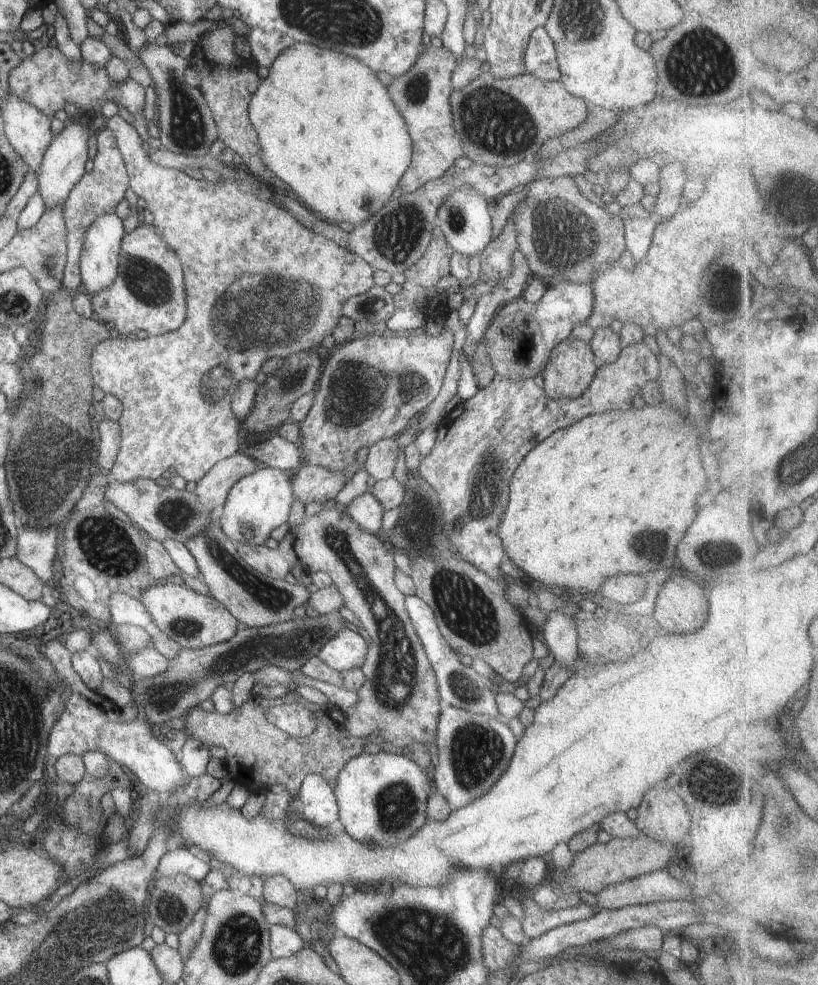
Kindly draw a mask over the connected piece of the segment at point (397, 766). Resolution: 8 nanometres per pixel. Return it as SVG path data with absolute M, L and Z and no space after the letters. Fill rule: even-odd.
M386 751L362 753L349 760L337 774L334 794L339 808L337 827L358 842L398 846L426 824L427 802L434 792L430 771L405 755Z

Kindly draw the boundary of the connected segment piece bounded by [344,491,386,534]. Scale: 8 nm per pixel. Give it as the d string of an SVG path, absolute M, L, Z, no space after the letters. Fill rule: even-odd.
M369 491L354 497L344 507L348 513L364 530L376 534L381 530L381 522L385 508L382 503Z

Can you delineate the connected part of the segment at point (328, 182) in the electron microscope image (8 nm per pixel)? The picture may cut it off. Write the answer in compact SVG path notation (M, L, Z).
M307 42L293 44L278 54L269 66L268 76L261 81L260 86L250 99L248 112L249 119L259 138L262 160L270 169L270 172L273 172L282 182L285 182L293 190L293 196L302 204L313 210L321 219L337 225L340 222L351 222L356 226L358 223L366 222L366 219L370 218L376 210L380 210L390 201L402 175L408 170L414 154L413 142L405 118L398 110L393 98L390 98L386 86L378 80L378 74L372 72L366 64L362 64L361 60L353 56Z

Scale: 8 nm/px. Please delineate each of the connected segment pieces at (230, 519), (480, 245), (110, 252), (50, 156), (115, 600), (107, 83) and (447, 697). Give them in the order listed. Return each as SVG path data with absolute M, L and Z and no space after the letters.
M260 465L256 471L241 478L229 490L226 502L223 504L220 528L226 536L238 540L242 545L264 546L272 530L287 522L294 501L290 473Z
M470 185L456 187L443 198L438 208L438 227L442 229L451 248L469 258L480 254L492 241L492 215L492 201L487 200Z
M116 213L102 215L89 226L85 236L85 245L83 246L81 257L79 258L81 290L89 296L107 289L118 276L119 254L124 235L125 228L123 227L123 220L121 220Z
M72 120L67 127L55 135L46 149L42 164L37 173L39 180L39 192L46 209L63 207L66 199L77 182L88 170L85 167L88 158L88 130L76 120Z
M114 593L109 600L111 625L136 625L153 629L153 619L146 607L139 601L124 593Z
M54 43L23 59L10 73L9 90L20 100L35 106L50 120L65 104L72 104L78 110L88 112L101 110L104 104L113 102L136 116L143 115L146 104L146 89L133 77L129 76L121 82L112 81L105 66L91 65L84 60L71 61Z
M416 595L407 596L405 606L420 640L423 642L426 656L435 670L442 706L456 707L474 714L501 718L495 694L489 689L489 680L474 671L472 667L462 665L460 656L451 649L442 636L432 608Z

